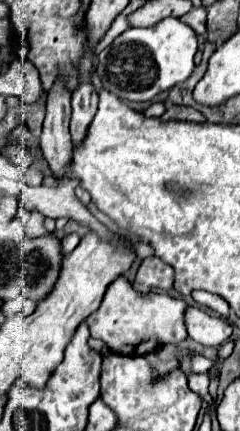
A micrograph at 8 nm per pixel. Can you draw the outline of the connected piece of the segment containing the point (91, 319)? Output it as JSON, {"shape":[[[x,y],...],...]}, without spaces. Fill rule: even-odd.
{"shape":[[[120,274],[108,286],[100,308],[86,318],[86,324],[90,336],[106,342],[112,352],[124,356],[146,356],[166,344],[182,342],[188,336],[184,326],[184,310],[186,302],[182,298],[156,292],[136,292],[134,284],[124,274]]]}

